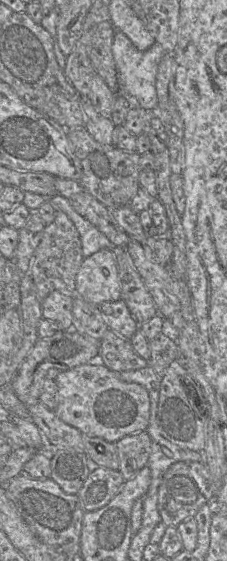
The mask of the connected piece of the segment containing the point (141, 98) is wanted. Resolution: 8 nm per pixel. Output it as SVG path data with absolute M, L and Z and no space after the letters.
M122 32L114 34L112 55L120 89L116 95L133 96L142 109L157 107L156 76L165 50L154 43L144 51L138 50Z

